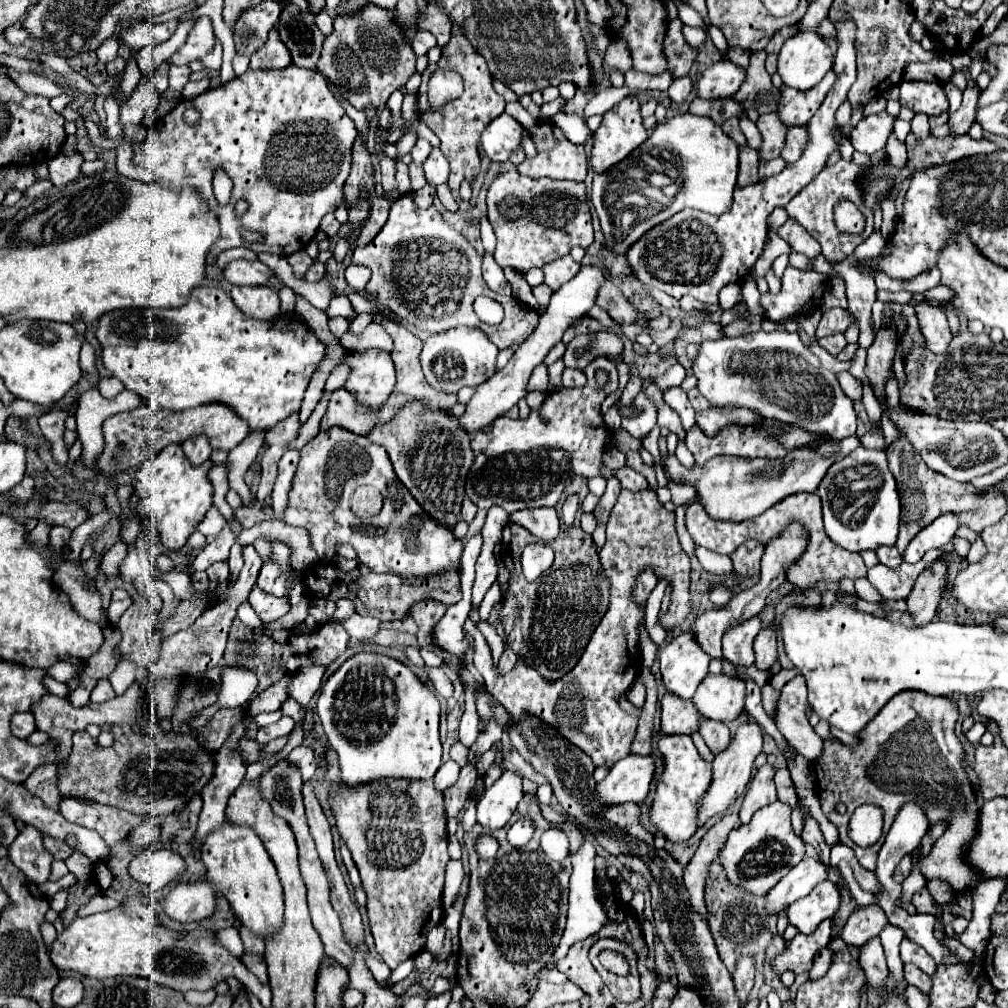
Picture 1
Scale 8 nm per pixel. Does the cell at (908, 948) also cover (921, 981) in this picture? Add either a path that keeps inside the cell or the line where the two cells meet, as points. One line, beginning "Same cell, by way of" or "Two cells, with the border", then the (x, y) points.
Two cells, with the border (904, 964), (916, 965), (919, 969), (921, 969), (923, 973), (926, 973), (927, 975), (933, 977)

